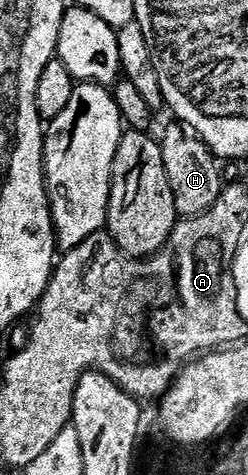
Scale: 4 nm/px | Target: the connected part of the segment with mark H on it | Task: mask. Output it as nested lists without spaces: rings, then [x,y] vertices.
[[[180,122],[172,123],[167,125],[165,133],[159,136],[159,143],[163,154],[163,166],[171,182],[171,194],[175,198],[175,210],[181,218],[202,216],[222,194],[222,165],[218,157],[214,156],[199,138],[195,126],[187,126]]]

